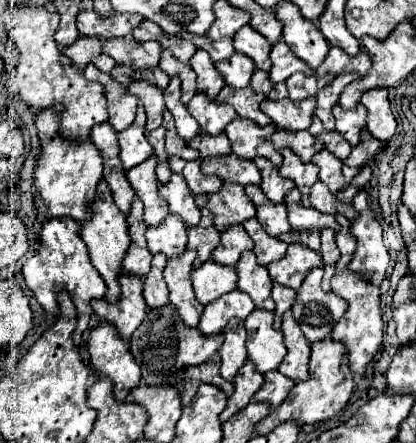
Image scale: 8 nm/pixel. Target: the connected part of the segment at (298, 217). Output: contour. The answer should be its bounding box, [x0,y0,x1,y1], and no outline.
[286,188,340,230]

